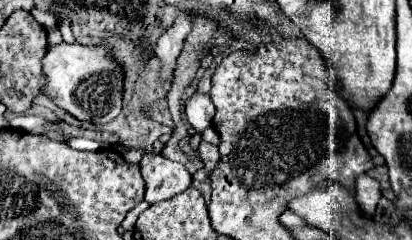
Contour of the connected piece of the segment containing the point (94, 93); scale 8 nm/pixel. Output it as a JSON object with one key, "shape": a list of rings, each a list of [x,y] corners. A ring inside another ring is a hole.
{"shape":[[[58,44],[44,56],[44,72],[48,76],[48,90],[44,92],[50,100],[70,112],[82,122],[112,122],[122,112],[124,92],[124,68],[112,56],[110,44]]]}

